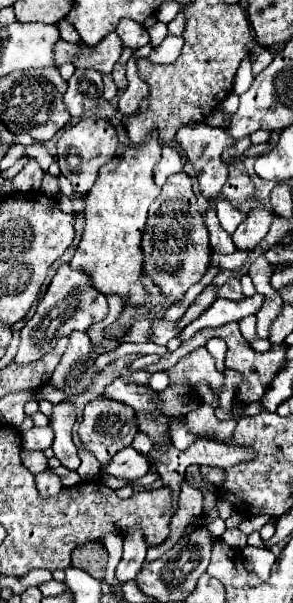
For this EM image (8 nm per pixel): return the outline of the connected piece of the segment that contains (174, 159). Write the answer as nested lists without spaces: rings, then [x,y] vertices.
[[[162,147],[162,159],[154,169],[154,181],[158,185],[162,185],[166,181],[168,175],[178,173],[182,169],[182,157],[180,153],[176,153],[174,147]]]

